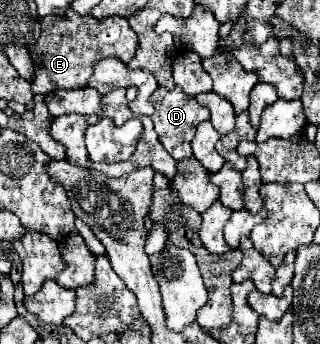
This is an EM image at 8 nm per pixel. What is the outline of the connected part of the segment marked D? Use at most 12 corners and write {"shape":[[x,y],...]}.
{"shape":[[157,88],[153,124],[163,148],[191,156],[197,124],[209,110],[181,88]]}

